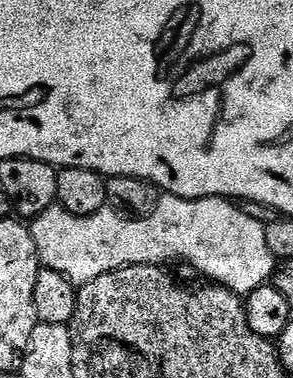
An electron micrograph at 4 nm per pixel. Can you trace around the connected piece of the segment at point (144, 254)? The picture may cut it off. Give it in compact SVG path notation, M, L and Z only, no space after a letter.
M163 194L153 214L138 218L111 211L115 210L78 216L56 206L30 221L40 265L57 270L57 274L65 274L65 278L82 286L93 282L93 278L101 278L101 274L129 266L171 266L174 260L184 260L201 275L208 276L211 279L208 281L229 289L240 298L264 287L276 275L277 261L269 254L265 243L267 225L248 218L238 203L222 196L190 200Z

